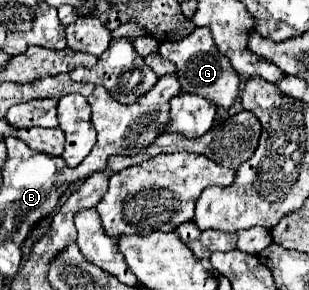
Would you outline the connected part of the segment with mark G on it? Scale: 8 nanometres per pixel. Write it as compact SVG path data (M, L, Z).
M196 28L190 36L178 42L162 42L158 52L176 64L176 74L182 84L182 92L196 92L222 108L230 108L238 98L240 78L234 72L230 60L218 52L208 28Z

